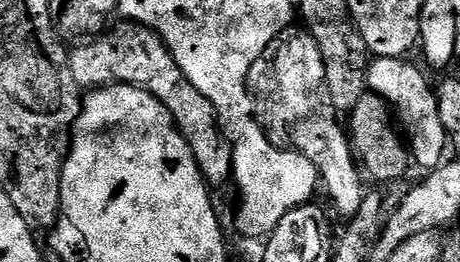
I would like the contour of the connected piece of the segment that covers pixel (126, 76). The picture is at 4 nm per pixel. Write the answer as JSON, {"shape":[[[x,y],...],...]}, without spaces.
{"shape":[[[120,22],[116,32],[105,30],[95,38],[77,43],[69,51],[68,65],[70,74],[74,74],[74,82],[81,90],[106,88],[110,84],[132,84],[154,94],[154,98],[158,98],[158,102],[162,102],[162,106],[166,106],[168,113],[175,118],[176,127],[182,138],[186,138],[200,173],[209,185],[224,184],[227,180],[229,183],[233,179],[232,146],[218,123],[216,107],[210,98],[196,89],[190,78],[186,78],[186,74],[182,74],[162,37],[151,28],[135,22]]]}

